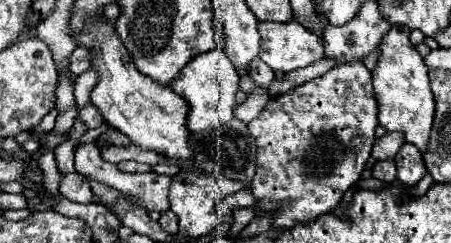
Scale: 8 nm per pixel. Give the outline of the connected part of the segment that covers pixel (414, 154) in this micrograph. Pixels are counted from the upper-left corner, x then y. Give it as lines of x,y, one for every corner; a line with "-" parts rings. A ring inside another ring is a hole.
404,143
398,151
398,155
394,157
394,161
398,167
398,181
408,187
418,185
418,181
426,175
426,165
424,165
422,153
412,143

